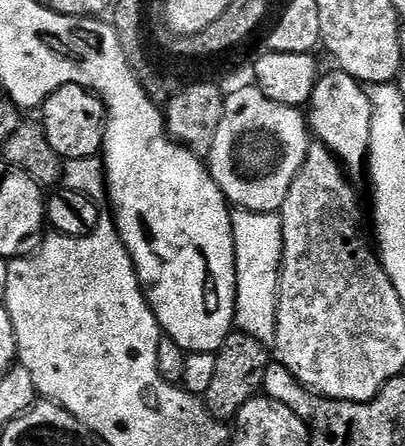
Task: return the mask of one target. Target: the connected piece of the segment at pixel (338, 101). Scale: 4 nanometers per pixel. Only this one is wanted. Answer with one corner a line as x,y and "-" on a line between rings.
332,69
329,75
328,72
321,74
316,81
312,102
306,107
306,122
311,134
323,143
349,172
365,170
371,116
367,90
357,79
339,69

